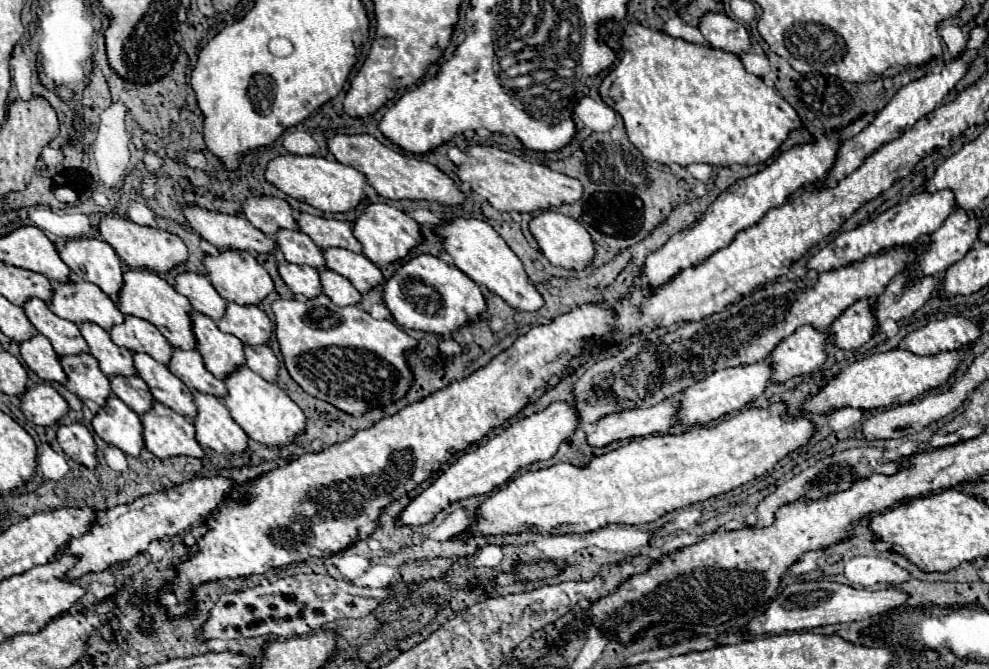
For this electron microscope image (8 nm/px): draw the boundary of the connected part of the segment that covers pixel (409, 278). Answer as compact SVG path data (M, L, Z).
M420 253L402 265L382 287L384 305L390 309L396 323L404 329L448 335L486 311L486 301L480 287L458 267L448 265L440 257Z

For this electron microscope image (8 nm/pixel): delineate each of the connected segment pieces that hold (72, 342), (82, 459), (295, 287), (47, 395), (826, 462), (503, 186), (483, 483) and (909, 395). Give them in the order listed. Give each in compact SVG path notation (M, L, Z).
M36 297L28 299L24 303L24 311L30 323L36 327L36 331L40 331L50 339L58 355L76 355L76 353L88 351L88 345L80 335L78 327L72 321L66 321L54 315L42 299L36 299Z
M82 423L60 425L58 427L58 443L62 451L80 465L96 467L96 447L92 433Z
M280 261L278 273L294 295L304 295L306 299L312 299L320 293L318 271L310 265L292 265L292 263Z
M36 383L20 395L20 409L30 423L52 425L68 411L68 403L52 385Z
M858 447L858 449L848 449L848 451L840 451L836 455L824 457L820 461L816 461L814 465L810 465L806 471L798 473L796 477L792 477L790 481L786 481L784 485L780 485L774 493L770 493L768 497L764 497L758 505L756 505L756 519L754 523L748 523L748 527L770 527L774 523L774 515L782 505L788 503L796 503L800 499L808 499L808 501L816 501L816 499L824 499L826 495L838 493L838 491L846 491L848 487L852 487L854 481L858 479L866 479L874 473L882 473L882 475L894 475L902 469L902 465L898 463L898 459L886 459L884 457L886 449L882 447Z
M472 145L464 151L470 159L456 167L460 181L470 183L470 189L488 199L488 203L498 211L518 211L534 213L540 209L552 209L560 203L574 203L582 197L582 183L558 171L552 171L546 165L524 161L508 151L490 145Z
M552 403L544 411L534 413L530 417L524 417L522 421L512 423L508 429L504 429L500 435L488 439L484 445L480 445L474 451L464 453L456 463L452 463L426 491L422 491L418 497L414 497L396 517L398 527L420 527L430 523L442 509L448 505L462 501L472 495L484 495L492 489L504 485L516 471L542 461L552 459L558 451L558 445L574 433L578 427L578 417L572 407L572 403Z
M966 347L960 351L920 357L920 355L908 353L906 349L892 349L886 353L876 353L876 355L864 357L860 361L848 365L846 369L842 369L816 395L806 399L802 403L802 411L804 413L830 413L830 411L838 411L842 407L870 411L870 409L878 409L878 407L910 403L914 397L922 395L924 391L930 391L930 389L946 383L950 373L954 373L958 363L962 361L964 353L966 353Z

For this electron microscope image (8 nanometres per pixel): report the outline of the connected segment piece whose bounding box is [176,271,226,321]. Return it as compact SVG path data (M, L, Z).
M192 271L180 273L176 277L176 291L182 293L184 297L188 297L192 307L196 311L208 315L210 319L218 321L224 315L226 301L216 293L210 279L202 273L192 273Z

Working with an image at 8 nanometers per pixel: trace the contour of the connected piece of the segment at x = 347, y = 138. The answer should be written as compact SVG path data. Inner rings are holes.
M338 133L330 137L326 143L328 143L328 151L336 157L336 161L360 171L366 177L368 185L372 185L380 197L394 199L394 201L396 199L426 199L426 201L440 201L446 205L460 205L464 201L464 195L458 191L456 183L448 175L444 175L438 167L434 167L428 161L420 161L412 155L394 151L382 145L372 135Z

